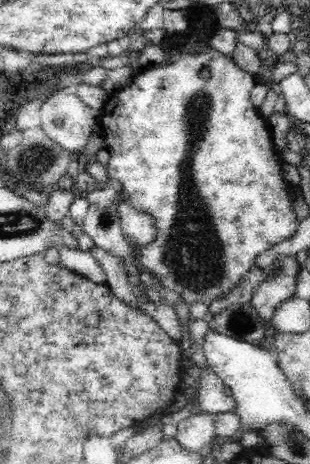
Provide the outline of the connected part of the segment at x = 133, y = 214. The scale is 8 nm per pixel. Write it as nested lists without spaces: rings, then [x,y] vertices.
[[[125,201],[117,203],[116,211],[119,226],[123,234],[133,240],[138,246],[145,246],[150,240],[153,240],[153,223],[149,215],[143,211],[132,209]]]

